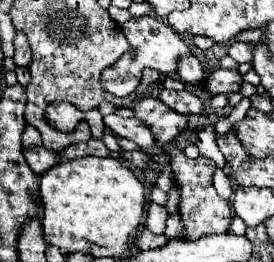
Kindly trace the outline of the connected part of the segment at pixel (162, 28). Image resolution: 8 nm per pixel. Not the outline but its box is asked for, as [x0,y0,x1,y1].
[101,16,189,96]

